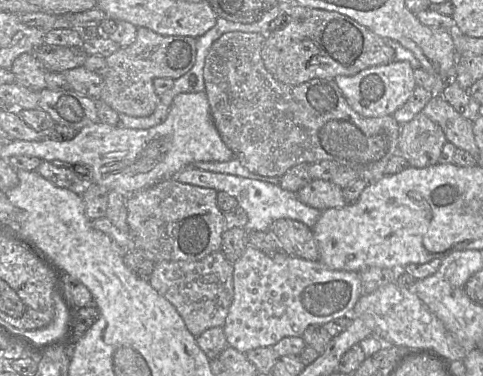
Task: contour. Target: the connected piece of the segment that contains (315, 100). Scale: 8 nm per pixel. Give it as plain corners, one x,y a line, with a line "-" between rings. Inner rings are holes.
233,31
224,33
210,47
203,67
203,78
205,84
205,93
210,106
210,113
222,141
233,152
234,157
248,171
267,177
281,178
290,168
301,164
314,164
321,161
333,161
341,166
349,167
354,170
360,180
368,184
379,181
386,176
384,171
389,159
398,153
398,142
401,125
395,120
393,115
383,117
367,118
354,111
344,97
334,79
312,79
300,85
288,85
276,80
265,68
261,58
261,50
265,42
265,35
260,33
248,33

